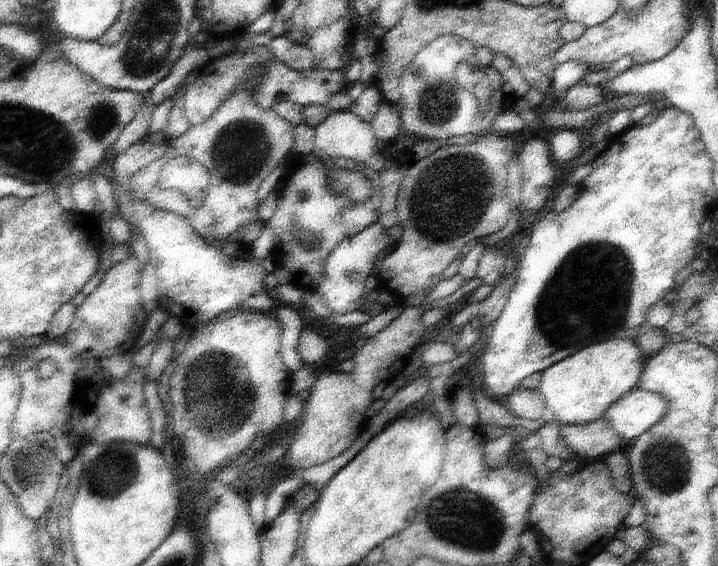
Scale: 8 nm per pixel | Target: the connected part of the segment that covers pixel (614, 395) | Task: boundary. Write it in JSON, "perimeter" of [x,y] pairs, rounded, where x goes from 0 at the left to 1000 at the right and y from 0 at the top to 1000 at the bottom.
{"perimeter":[[[851,597],[806,618],[804,625],[770,643],[756,657],[751,693],[759,703],[762,731],[779,753],[823,749],[843,735],[843,728],[876,693],[890,682],[898,654],[898,629],[876,597]]]}

